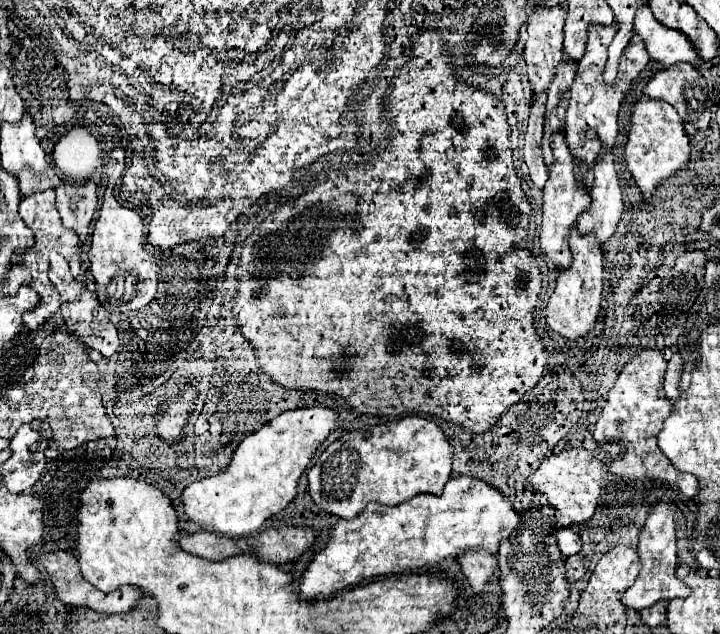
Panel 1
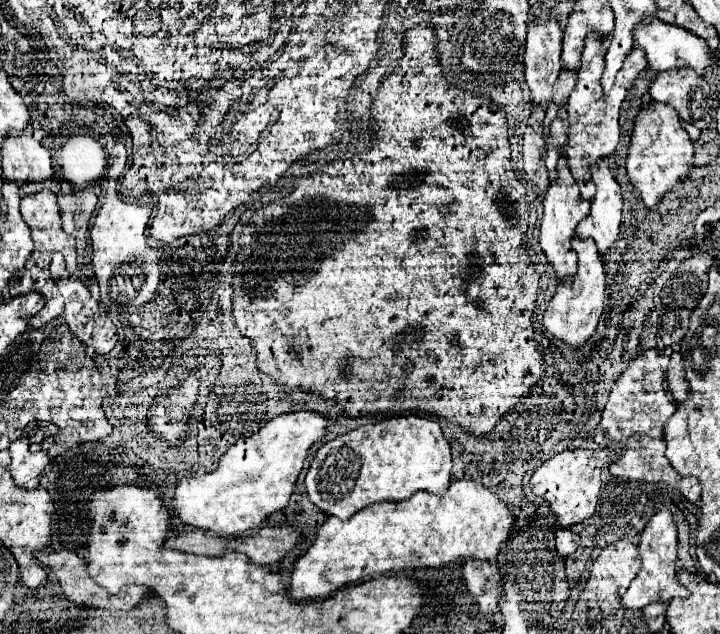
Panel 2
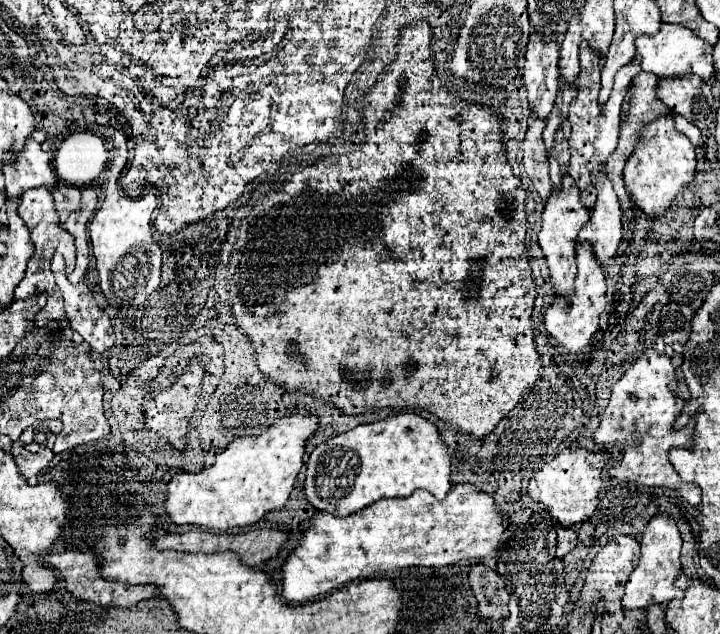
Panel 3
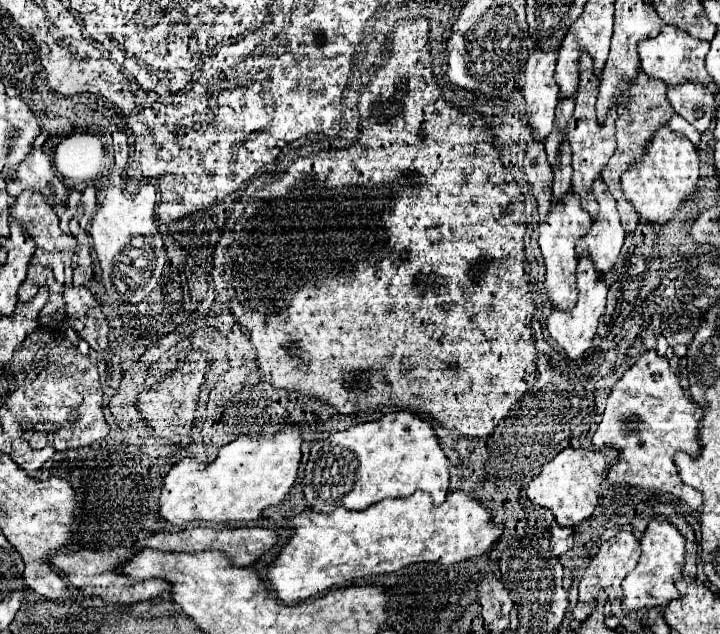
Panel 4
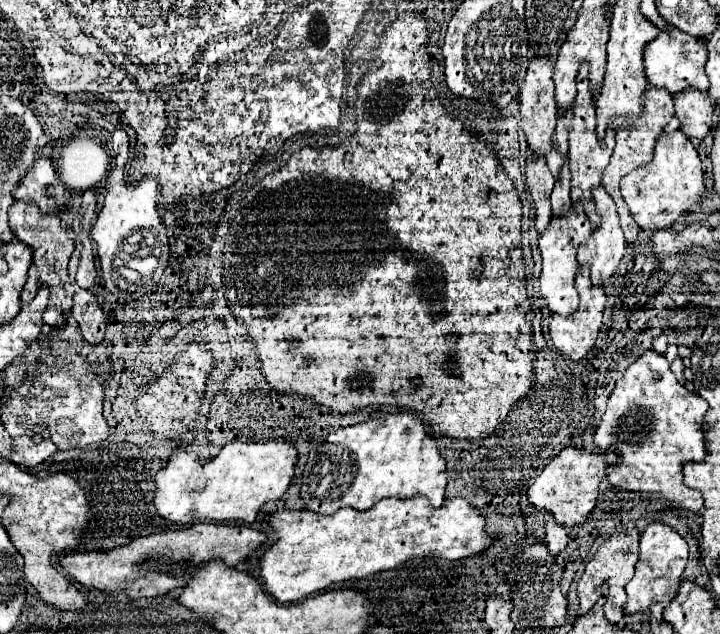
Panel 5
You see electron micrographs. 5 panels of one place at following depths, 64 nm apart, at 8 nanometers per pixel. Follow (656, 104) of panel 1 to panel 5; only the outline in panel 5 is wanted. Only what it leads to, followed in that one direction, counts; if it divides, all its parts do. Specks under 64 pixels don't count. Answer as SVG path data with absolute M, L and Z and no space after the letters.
M680 130L666 134L662 132L654 144L654 156L650 164L632 170L620 182L622 196L642 230L664 230L670 228L672 222L686 214L694 204L704 198L704 174L700 168L700 156L694 144L682 136Z

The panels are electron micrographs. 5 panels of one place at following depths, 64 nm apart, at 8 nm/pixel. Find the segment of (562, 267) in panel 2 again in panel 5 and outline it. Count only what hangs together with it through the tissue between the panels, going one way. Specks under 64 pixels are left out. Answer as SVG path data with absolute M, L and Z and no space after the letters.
M566 208L560 216L552 216L548 228L540 234L538 246L542 252L542 276L540 276L540 292L554 314L570 316L578 308L578 292L574 288L574 276L578 270L576 248L592 234L592 224L582 208Z

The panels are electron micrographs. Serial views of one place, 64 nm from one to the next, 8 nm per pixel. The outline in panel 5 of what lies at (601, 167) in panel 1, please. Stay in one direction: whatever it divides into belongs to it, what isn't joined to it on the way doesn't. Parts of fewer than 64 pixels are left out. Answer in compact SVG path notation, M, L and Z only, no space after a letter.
M596 186L592 188L592 196L594 196L602 222L592 232L592 236L584 244L580 244L578 264L580 266L588 264L592 284L600 286L618 268L624 256L624 250L626 250L626 240L624 240L624 232L618 222L614 200L608 196L608 192L604 192L602 186Z

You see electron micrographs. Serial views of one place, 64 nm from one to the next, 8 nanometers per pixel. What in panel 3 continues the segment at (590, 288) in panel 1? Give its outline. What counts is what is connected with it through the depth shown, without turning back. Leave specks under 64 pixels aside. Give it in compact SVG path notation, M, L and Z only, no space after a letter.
M580 242L576 246L576 252L578 252L578 276L576 276L576 288L572 300L564 300L564 296L556 296L544 314L544 326L548 334L572 354L582 352L590 344L590 338L598 330L598 316L606 306L606 280L598 260L594 258L592 246Z

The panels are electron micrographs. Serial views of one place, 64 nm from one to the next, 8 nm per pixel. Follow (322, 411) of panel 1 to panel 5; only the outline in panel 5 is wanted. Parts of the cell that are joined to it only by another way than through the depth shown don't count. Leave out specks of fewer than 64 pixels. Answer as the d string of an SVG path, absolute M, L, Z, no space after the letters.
M276 438L270 442L242 442L234 440L228 442L220 454L200 464L194 452L186 452L182 448L172 450L172 458L168 460L166 468L162 468L156 474L156 496L154 504L162 518L174 522L174 524L192 524L200 520L244 520L254 522L258 516L258 510L266 502L276 502L284 496L288 490L292 478L294 478L294 466L298 462L298 452L290 440Z

